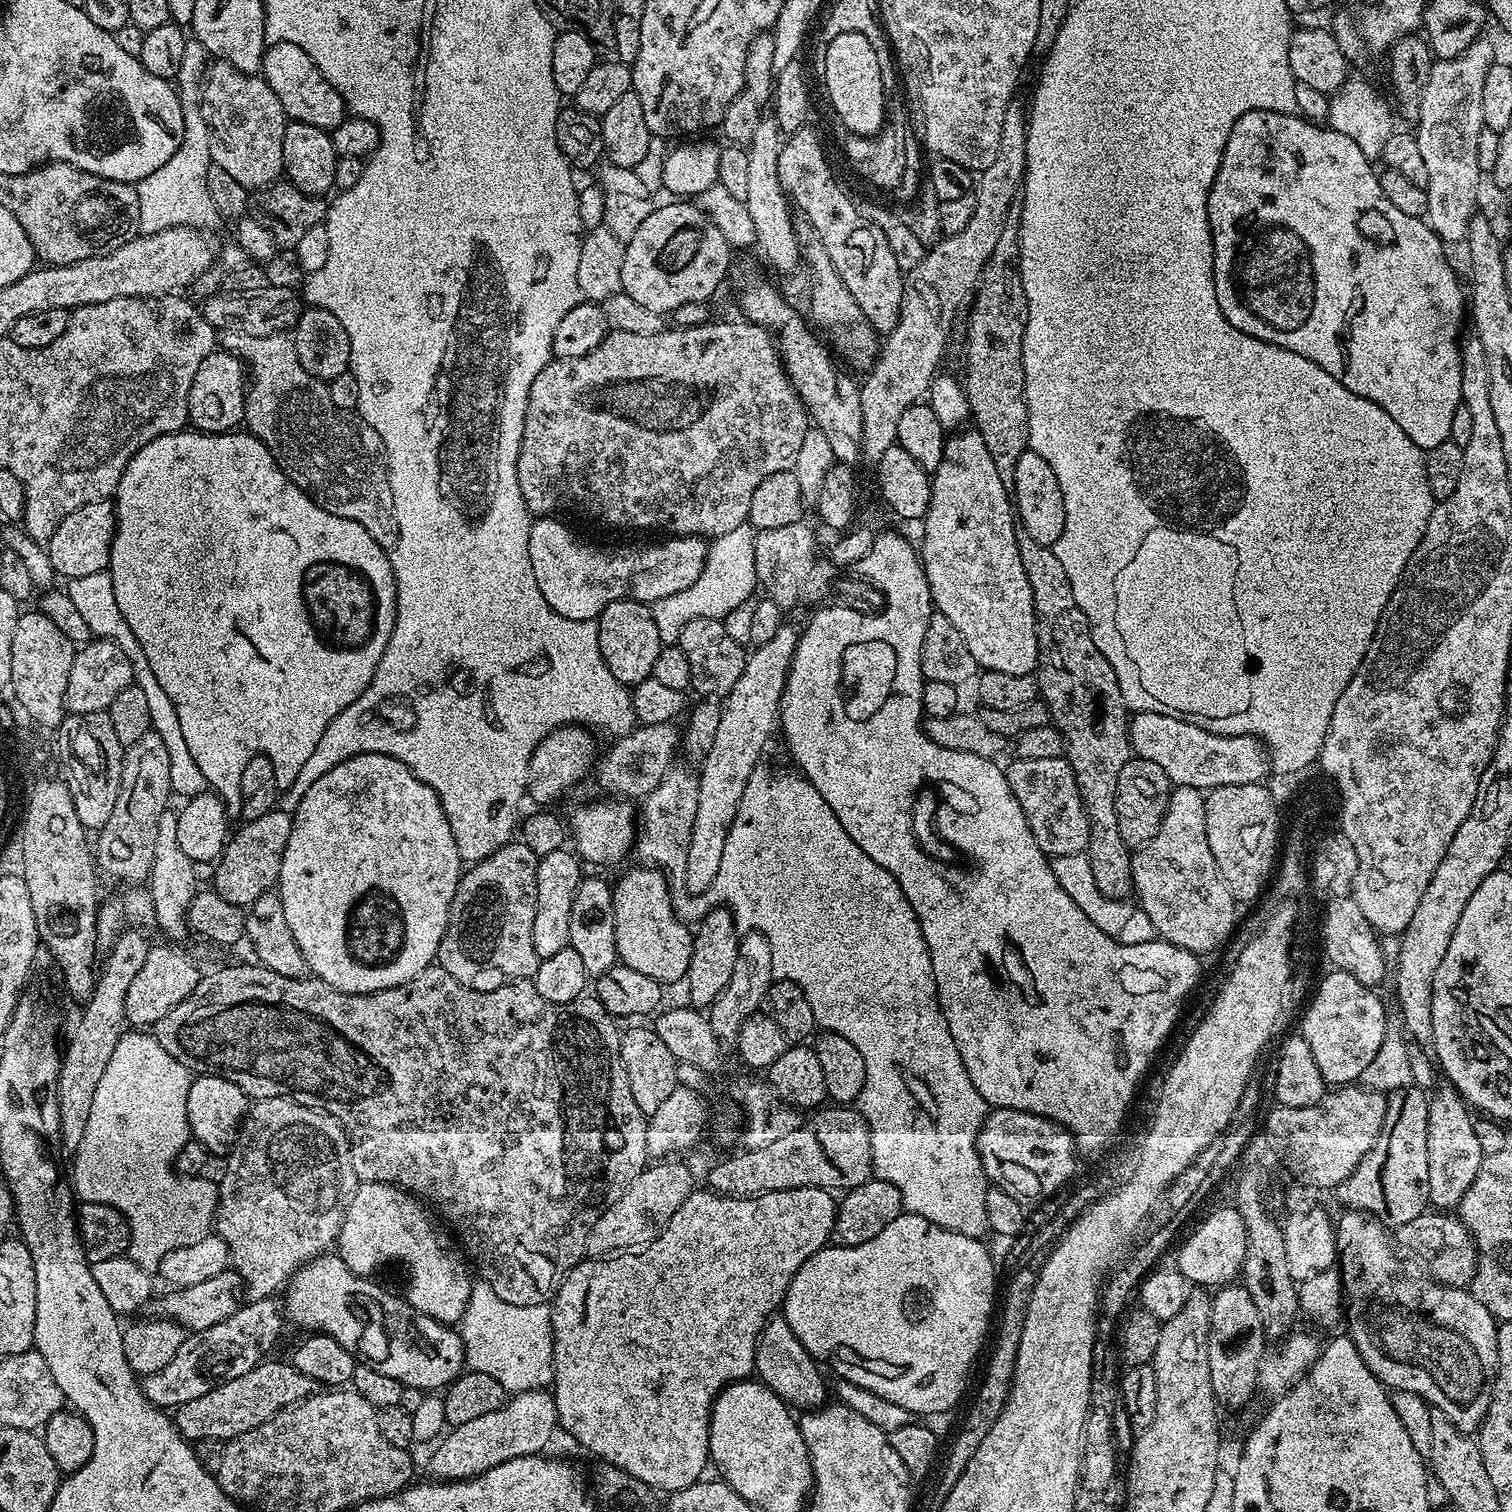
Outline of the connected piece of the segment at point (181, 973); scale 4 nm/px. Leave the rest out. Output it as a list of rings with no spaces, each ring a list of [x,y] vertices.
[[[160,944],[149,947],[146,954],[146,962],[142,962],[142,970],[138,970],[134,982],[130,982],[130,990],[126,994],[126,1021],[132,1026],[155,1026],[158,1018],[166,1018],[166,1014],[170,1014],[170,1010],[174,1010],[174,1006],[178,1006],[178,1002],[182,1002],[186,998],[190,998],[190,994],[194,990],[194,986],[198,986],[201,969],[196,969],[196,964],[184,952],[179,952],[176,948],[167,948],[166,945]]]

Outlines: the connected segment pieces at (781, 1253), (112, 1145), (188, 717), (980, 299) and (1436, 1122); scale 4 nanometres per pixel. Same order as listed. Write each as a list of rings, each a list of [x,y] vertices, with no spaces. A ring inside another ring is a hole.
[[[795,1188],[794,1190],[778,1190],[777,1192],[767,1192],[761,1196],[722,1196],[718,1192],[711,1190],[693,1190],[690,1198],[686,1198],[686,1202],[682,1202],[682,1206],[678,1206],[678,1210],[674,1210],[674,1218],[670,1218],[668,1225],[662,1230],[662,1234],[653,1244],[649,1244],[647,1248],[637,1251],[635,1254],[613,1254],[607,1258],[585,1258],[576,1265],[575,1268],[568,1269],[566,1275],[560,1280],[560,1288],[556,1292],[556,1296],[550,1302],[552,1310],[552,1382],[550,1391],[554,1399],[556,1399],[556,1409],[558,1410],[558,1424],[561,1429],[564,1428],[585,1448],[588,1452],[593,1452],[597,1457],[597,1461],[613,1464],[622,1470],[626,1470],[626,1474],[630,1474],[634,1478],[638,1478],[638,1482],[642,1482],[648,1488],[655,1490],[660,1494],[671,1494],[682,1490],[686,1486],[697,1483],[705,1475],[704,1467],[709,1467],[710,1457],[708,1454],[708,1435],[710,1434],[710,1422],[712,1421],[712,1404],[716,1401],[716,1396],[721,1390],[729,1384],[735,1384],[737,1380],[747,1380],[753,1375],[756,1366],[756,1347],[760,1341],[760,1331],[768,1325],[768,1321],[777,1315],[778,1309],[783,1305],[784,1295],[788,1292],[788,1287],[792,1281],[792,1275],[800,1269],[806,1261],[818,1250],[822,1250],[833,1239],[832,1231],[834,1230],[834,1222],[836,1221],[836,1209],[838,1200],[829,1189],[826,1188]]]
[[[125,1031],[124,1036],[118,1042],[118,1046],[114,1046],[114,1055],[111,1056],[110,1063],[106,1065],[106,1070],[98,1081],[98,1091],[94,1093],[94,1103],[90,1106],[90,1118],[86,1121],[86,1134],[82,1134],[82,1142],[74,1154],[73,1160],[76,1161],[72,1164],[70,1184],[74,1189],[75,1195],[81,1201],[109,1204],[112,1207],[116,1207],[125,1216],[131,1232],[127,1255],[131,1256],[134,1262],[138,1262],[138,1266],[142,1266],[150,1273],[155,1273],[159,1269],[162,1258],[166,1258],[166,1254],[170,1254],[170,1250],[178,1250],[182,1246],[194,1246],[194,1242],[202,1242],[202,1238],[206,1238],[213,1231],[216,1219],[218,1188],[213,1181],[211,1184],[210,1181],[204,1180],[205,1177],[203,1175],[181,1176],[179,1172],[174,1170],[176,1156],[182,1150],[184,1143],[190,1138],[187,1098],[193,1077],[190,1075],[188,1068],[182,1066],[182,1062],[178,1062],[170,1054],[166,1054],[166,1050],[156,1040],[155,1035],[148,1033],[147,1036],[144,1032],[147,1031]]]
[[[181,430],[154,438],[154,442],[142,446],[142,450],[138,450],[138,454],[130,458],[114,493],[114,511],[116,536],[112,540],[110,575],[114,582],[114,598],[118,602],[118,610],[122,610],[122,618],[126,618],[126,626],[134,630],[134,638],[138,638],[142,650],[146,650],[146,662],[150,662],[150,667],[158,678],[158,684],[162,686],[162,690],[166,690],[167,697],[173,702],[183,737],[186,738],[186,747],[190,750],[194,762],[198,764],[207,787],[221,800],[232,800],[232,808],[240,808],[240,779],[242,770],[246,770],[246,762],[250,762],[250,758],[258,755],[269,756],[274,762],[288,759],[303,762],[306,758],[310,758],[310,754],[314,754],[314,746],[318,746],[318,738],[326,734],[326,726],[330,726],[330,722],[334,722],[334,718],[338,718],[338,714],[342,714],[342,710],[346,710],[346,706],[353,704],[366,690],[366,686],[370,686],[374,678],[374,670],[378,670],[378,662],[386,650],[386,642],[390,642],[390,634],[394,630],[396,621],[396,579],[392,573],[389,553],[382,546],[378,546],[374,538],[370,538],[366,526],[358,526],[358,522],[350,522],[350,518],[338,518],[338,514],[330,514],[319,508],[297,484],[290,482],[288,475],[277,466],[276,459],[270,454],[270,450],[266,450],[264,443],[247,430],[230,432]]]
[[[1020,204],[1010,206],[1006,214],[1006,226],[1002,226],[1002,234],[994,245],[994,254],[986,258],[986,266],[982,266],[980,279],[976,281],[974,295],[971,297],[972,313],[968,316],[968,341],[964,344],[964,376],[962,383],[968,399],[970,420],[974,430],[982,434],[982,442],[986,442],[986,450],[990,450],[990,458],[994,458],[994,466],[998,466],[998,474],[1002,482],[1011,485],[1014,482],[1014,466],[1018,466],[1018,458],[1029,451],[1028,407],[1026,406],[1026,378],[1024,377],[1024,335],[1028,321],[1028,303],[1026,290],[1022,290],[1022,274],[1020,273]]]
[[[1451,1087],[1442,1088],[1433,1091],[1428,1102],[1428,1129],[1426,1130],[1426,1158],[1430,1170],[1430,1194],[1428,1198],[1433,1209],[1452,1210],[1459,1205],[1466,1190],[1470,1190],[1485,1157],[1482,1154],[1482,1146],[1478,1146],[1478,1138],[1474,1134],[1474,1126],[1472,1125],[1474,1116],[1473,1113],[1468,1113],[1470,1108],[1465,1097]]]

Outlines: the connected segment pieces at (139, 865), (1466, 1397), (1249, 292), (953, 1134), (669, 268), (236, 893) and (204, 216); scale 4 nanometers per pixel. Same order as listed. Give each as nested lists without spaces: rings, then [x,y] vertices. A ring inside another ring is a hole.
[[[149,730],[137,743],[125,749],[117,801],[109,821],[97,833],[98,846],[94,854],[101,873],[106,872],[126,882],[147,881],[152,871],[158,826],[161,825],[162,814],[169,807],[168,798],[171,796],[168,750],[162,738]]]
[[[1344,1210],[1341,1213],[1340,1220],[1338,1216],[1334,1224],[1336,1229],[1338,1271],[1342,1281],[1342,1296],[1346,1301],[1346,1324],[1348,1320],[1346,1332],[1347,1335],[1351,1336],[1358,1354],[1362,1354],[1368,1369],[1384,1383],[1385,1388],[1396,1390],[1401,1386],[1406,1386],[1407,1391],[1418,1393],[1429,1406],[1442,1410],[1442,1414],[1446,1414],[1446,1418],[1450,1418],[1450,1422],[1454,1422],[1454,1426],[1458,1426],[1469,1434],[1475,1433],[1480,1425],[1484,1423],[1488,1407],[1492,1401],[1492,1385],[1496,1383],[1496,1367],[1498,1366],[1498,1338],[1496,1337],[1498,1321],[1496,1317],[1490,1314],[1490,1310],[1486,1310],[1483,1302],[1472,1296],[1471,1291],[1463,1288],[1454,1288],[1450,1285],[1439,1283],[1432,1278],[1429,1278],[1429,1280],[1415,1280],[1414,1277],[1400,1272],[1400,1260],[1396,1257],[1395,1250],[1392,1249],[1392,1240],[1388,1237],[1390,1235],[1389,1229],[1381,1224],[1379,1220],[1363,1212]]]
[[[1247,112],[1242,114],[1242,118],[1238,118],[1238,122],[1234,122],[1234,130],[1230,130],[1230,138],[1226,142],[1226,150],[1222,154],[1222,162],[1218,166],[1218,174],[1210,186],[1210,194],[1208,195],[1208,221],[1212,231],[1212,277],[1214,278],[1214,290],[1218,294],[1218,306],[1222,310],[1226,322],[1230,322],[1230,326],[1234,326],[1238,330],[1242,330],[1242,334],[1250,334],[1262,342],[1270,342],[1271,344],[1276,344],[1279,348],[1294,350],[1294,354],[1302,354],[1302,358],[1310,358],[1310,362],[1322,366],[1322,370],[1326,370],[1326,374],[1330,374],[1330,378],[1338,378],[1338,382],[1342,382],[1342,386],[1346,386],[1346,390],[1350,390],[1354,394],[1358,394],[1362,398],[1382,406],[1382,410],[1386,410],[1386,414],[1390,414],[1390,418],[1394,418],[1394,422],[1398,422],[1398,426],[1402,426],[1402,430],[1408,435],[1410,442],[1414,442],[1418,447],[1427,450],[1449,439],[1450,422],[1454,422],[1454,410],[1458,410],[1458,406],[1462,402],[1460,398],[1460,387],[1462,386],[1461,345],[1458,341],[1461,339],[1460,323],[1463,322],[1464,318],[1466,320],[1466,292],[1465,289],[1464,292],[1460,289],[1461,277],[1454,271],[1450,266],[1450,262],[1444,256],[1444,241],[1438,239],[1436,231],[1421,217],[1402,214],[1402,210],[1397,210],[1386,199],[1386,194],[1382,194],[1382,186],[1380,185],[1377,169],[1374,170],[1372,168],[1374,168],[1373,161],[1368,160],[1366,155],[1362,154],[1362,151],[1359,150],[1359,147],[1350,138],[1345,134],[1335,132],[1329,126],[1321,126],[1319,123],[1304,119],[1299,114],[1289,114],[1286,112]]]
[[[767,762],[761,763],[750,774],[750,782],[746,782],[746,790],[742,790],[742,802],[740,803],[740,812],[734,818],[734,822],[728,831],[728,841],[722,850],[722,866],[718,870],[718,874],[714,878],[714,882],[705,892],[699,894],[690,894],[688,889],[684,886],[684,875],[686,874],[686,854],[690,850],[690,834],[694,830],[694,814],[698,814],[698,786],[699,779],[695,775],[692,776],[688,772],[676,772],[677,770],[670,770],[662,778],[662,782],[654,789],[650,795],[643,797],[642,804],[644,804],[644,816],[639,817],[638,820],[638,839],[634,844],[634,856],[637,856],[639,863],[644,866],[651,866],[663,870],[670,877],[670,887],[672,889],[672,906],[676,910],[677,916],[685,922],[699,921],[701,916],[717,906],[726,906],[731,910],[733,916],[736,917],[736,927],[740,929],[741,933],[745,932],[760,932],[770,942],[770,962],[772,963],[772,978],[773,981],[789,980],[798,985],[806,994],[806,1002],[810,1006],[810,1010],[814,1010],[814,1018],[816,1019],[817,1029],[826,1032],[836,1032],[846,1039],[851,1045],[856,1046],[862,1059],[865,1063],[865,1085],[862,1086],[861,1094],[858,1099],[858,1110],[863,1114],[865,1122],[868,1124],[870,1130],[870,1150],[872,1151],[872,1170],[877,1180],[885,1180],[890,1182],[890,1186],[898,1188],[898,1194],[902,1194],[902,1202],[904,1203],[904,1212],[926,1218],[930,1222],[934,1222],[938,1226],[942,1226],[951,1232],[958,1234],[966,1234],[966,1238],[974,1238],[975,1240],[984,1240],[989,1235],[990,1229],[986,1222],[986,1194],[990,1187],[990,1181],[984,1175],[984,1167],[980,1161],[980,1155],[976,1149],[976,1135],[980,1133],[981,1128],[984,1127],[984,1118],[990,1111],[990,1106],[982,1098],[982,1094],[978,1094],[978,1090],[974,1090],[974,1082],[970,1082],[970,1074],[966,1074],[966,1066],[962,1066],[962,1058],[958,1054],[958,1046],[954,1046],[954,1038],[950,1038],[950,1030],[948,1023],[944,1017],[943,1012],[940,1011],[940,999],[936,996],[936,979],[934,978],[934,966],[930,962],[930,950],[926,946],[926,938],[922,934],[922,926],[918,922],[918,918],[914,914],[914,910],[910,906],[910,902],[906,898],[906,894],[902,894],[902,886],[898,886],[898,882],[890,874],[890,870],[886,870],[882,866],[878,866],[878,862],[874,862],[874,858],[870,858],[870,854],[866,854],[862,850],[862,846],[858,846],[858,842],[854,842],[854,838],[850,838],[850,834],[846,834],[846,830],[842,830],[842,822],[838,822],[838,818],[834,814],[834,810],[830,810],[830,806],[826,806],[826,798],[822,798],[822,794],[818,794],[818,790],[814,790],[814,786],[809,780],[801,778],[795,771],[783,772],[780,768],[771,768]]]
[[[672,203],[653,207],[650,218],[626,241],[622,258],[622,291],[661,314],[671,314],[686,302],[711,301],[728,272],[730,245],[722,230],[695,203]]]
[[[273,810],[262,814],[262,818],[241,823],[240,830],[229,835],[228,843],[215,861],[216,873],[212,876],[211,884],[218,895],[226,898],[226,902],[249,906],[260,894],[273,891],[277,887],[282,854],[286,850],[286,842],[290,840],[292,829],[292,812],[280,811]]]
[[[195,38],[189,39],[186,54],[182,54],[182,66],[175,83],[178,85],[180,105],[184,111],[184,137],[166,166],[158,166],[154,174],[137,180],[134,187],[140,207],[140,232],[161,232],[167,228],[186,226],[207,229],[207,224],[217,223],[214,202],[210,202],[210,190],[206,190],[206,170],[212,165],[208,123],[200,115],[200,89],[206,79],[210,56]]]

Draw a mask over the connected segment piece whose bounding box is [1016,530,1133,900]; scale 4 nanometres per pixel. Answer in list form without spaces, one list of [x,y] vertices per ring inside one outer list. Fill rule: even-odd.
[[[1022,530],[1017,531],[1016,545],[1034,598],[1038,634],[1034,675],[1038,696],[1048,707],[1051,723],[1064,739],[1064,756],[1072,767],[1088,815],[1090,838],[1086,855],[1090,870],[1094,870],[1094,882],[1098,882],[1098,890],[1102,890],[1105,898],[1128,900],[1133,895],[1133,853],[1122,838],[1122,830],[1118,830],[1116,791],[1118,774],[1122,774],[1122,766],[1133,755],[1132,743],[1128,741],[1130,709],[1122,698],[1110,662],[1094,646],[1086,614],[1074,602],[1070,578],[1066,578],[1066,569],[1058,562],[1055,551],[1047,544],[1034,542]]]

